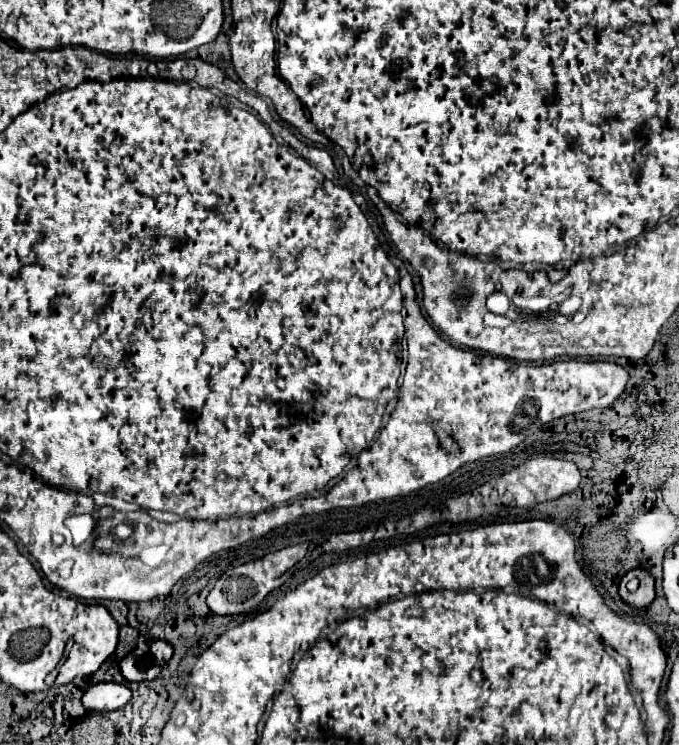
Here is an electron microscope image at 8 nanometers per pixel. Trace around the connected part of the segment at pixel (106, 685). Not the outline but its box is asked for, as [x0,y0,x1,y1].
[81,682,131,712]

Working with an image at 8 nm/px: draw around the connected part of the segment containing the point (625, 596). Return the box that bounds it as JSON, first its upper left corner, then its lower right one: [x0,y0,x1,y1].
[619,570,655,608]

